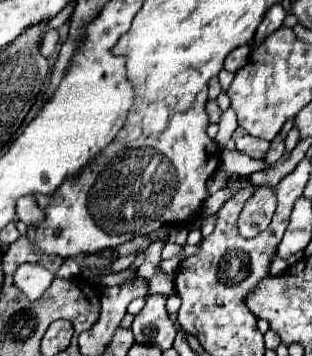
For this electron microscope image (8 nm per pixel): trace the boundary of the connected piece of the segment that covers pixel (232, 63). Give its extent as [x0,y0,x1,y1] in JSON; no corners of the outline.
[224,46,250,72]

